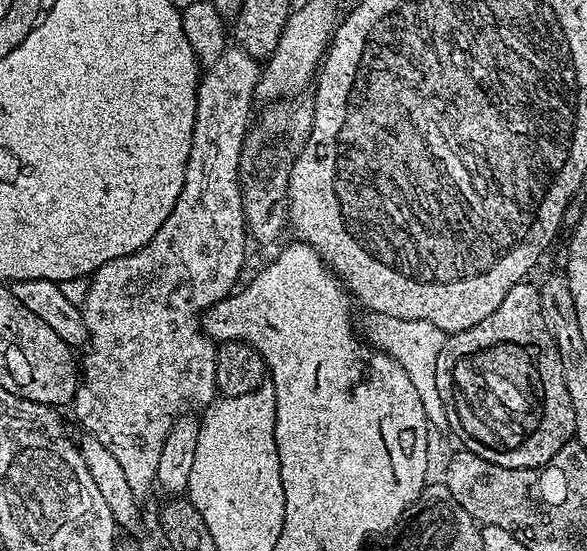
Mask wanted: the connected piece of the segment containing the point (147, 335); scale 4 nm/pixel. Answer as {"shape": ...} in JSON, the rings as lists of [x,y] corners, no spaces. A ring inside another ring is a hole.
{"shape":[[[232,44],[225,48],[222,56],[218,56],[218,60],[213,66],[207,67],[203,71],[200,85],[196,88],[194,136],[190,140],[190,156],[186,164],[186,176],[182,184],[182,192],[178,196],[170,216],[166,216],[166,224],[162,224],[162,228],[158,228],[158,232],[154,232],[154,236],[138,252],[102,264],[102,268],[98,268],[88,282],[88,291],[82,303],[82,313],[88,333],[87,349],[83,351],[85,354],[84,362],[82,358],[82,381],[77,385],[76,396],[72,399],[70,406],[71,409],[76,409],[77,420],[88,429],[85,431],[91,437],[99,440],[112,453],[114,460],[118,460],[118,464],[122,466],[122,472],[126,476],[126,484],[130,484],[130,488],[137,496],[144,496],[148,489],[153,489],[156,469],[158,468],[158,456],[162,456],[162,444],[177,418],[187,411],[184,409],[188,405],[207,408],[218,398],[216,389],[217,343],[213,342],[198,325],[198,316],[203,315],[204,311],[209,310],[214,304],[218,304],[218,300],[222,300],[233,293],[241,281],[241,279],[239,280],[240,273],[244,270],[246,227],[244,225],[244,198],[240,195],[240,153],[244,147],[244,138],[248,135],[250,119],[253,117],[252,102],[254,103],[256,98],[256,85],[260,79],[261,69],[261,63],[257,59],[252,58],[240,46]]]}

